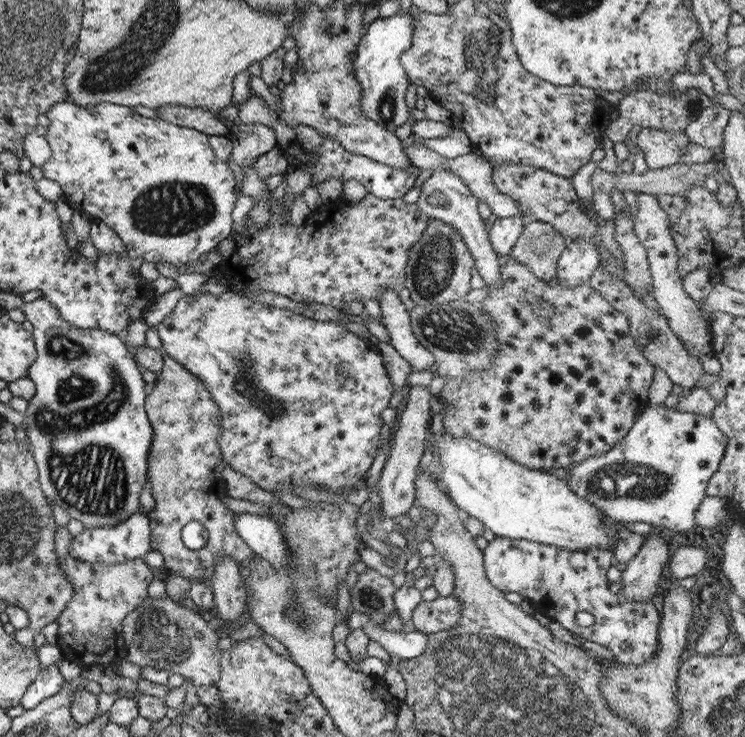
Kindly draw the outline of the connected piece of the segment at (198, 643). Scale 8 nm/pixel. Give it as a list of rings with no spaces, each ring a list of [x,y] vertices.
[[[166,595],[164,599],[145,598],[132,612],[129,612],[121,624],[124,640],[125,659],[140,667],[151,667],[157,670],[168,671],[185,679],[191,678],[193,687],[215,686],[218,673],[221,670],[222,650],[217,648],[218,637],[215,630],[207,626],[197,614],[183,607],[180,603],[172,602]]]

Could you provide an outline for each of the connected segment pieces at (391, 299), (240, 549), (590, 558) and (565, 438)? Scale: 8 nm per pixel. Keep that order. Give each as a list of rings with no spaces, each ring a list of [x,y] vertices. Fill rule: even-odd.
[[[386,288],[378,296],[380,323],[387,331],[395,352],[409,362],[412,372],[432,372],[434,358],[418,343],[410,325],[410,316],[397,295],[399,289]]]
[[[163,352],[161,357],[163,367],[156,373],[154,388],[144,400],[153,431],[146,470],[146,484],[154,500],[153,508],[146,512],[150,526],[149,547],[163,557],[163,566],[156,570],[159,581],[165,582],[167,575],[175,574],[193,583],[208,583],[217,553],[227,554],[241,567],[247,567],[254,553],[235,532],[233,512],[221,501],[226,494],[219,469],[223,460],[217,444],[220,436],[218,406],[197,377]],[[191,521],[203,524],[208,532],[201,550],[189,550],[181,542],[181,528]]]
[[[493,537],[482,547],[483,570],[489,584],[505,594],[515,592],[537,604],[549,620],[586,641],[605,646],[615,663],[627,666],[647,662],[658,650],[657,629],[659,616],[651,600],[627,602],[619,594],[609,592],[607,570],[614,548],[589,548],[581,552],[567,552],[561,548],[533,541]],[[588,612],[593,617],[591,626],[577,626],[575,614]],[[621,644],[631,644],[631,651],[623,651]]]
[[[507,256],[501,260],[498,286],[487,286],[487,297],[478,303],[482,312],[490,316],[494,324],[494,342],[498,344],[497,353],[492,358],[490,368],[474,370],[467,378],[450,377],[443,387],[440,397],[445,398],[448,407],[441,410],[444,417],[445,433],[452,437],[469,437],[478,443],[486,444],[493,450],[502,452],[515,462],[530,469],[547,471],[550,468],[567,468],[571,463],[580,463],[591,455],[607,452],[631,428],[635,412],[640,412],[648,405],[647,393],[653,378],[653,367],[645,360],[628,335],[627,318],[621,312],[609,306],[609,303],[588,284],[576,284],[573,288],[552,285],[550,282],[537,278],[524,264]]]

